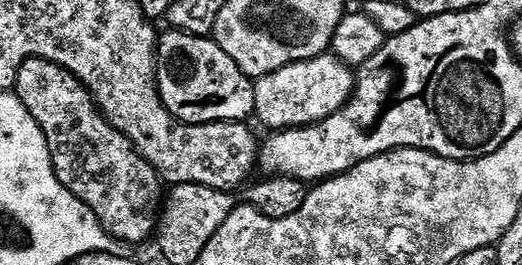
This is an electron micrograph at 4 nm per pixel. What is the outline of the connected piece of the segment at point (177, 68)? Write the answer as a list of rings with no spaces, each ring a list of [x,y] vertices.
[[[168,28],[166,32],[158,34],[155,46],[155,88],[158,100],[162,101],[163,106],[173,114],[175,120],[185,125],[208,125],[218,121],[246,122],[248,120],[247,116],[250,118],[255,111],[255,81],[245,76],[241,67],[237,67],[237,63],[233,63],[233,59],[229,59],[229,55],[225,55],[225,51],[221,51],[219,44],[211,37],[198,37],[192,33],[182,33],[180,29],[173,28]]]

